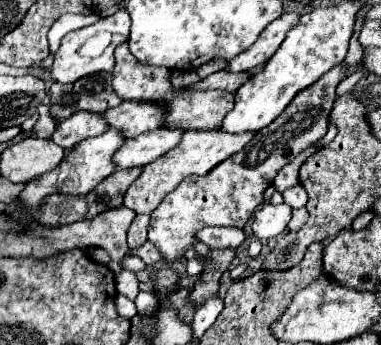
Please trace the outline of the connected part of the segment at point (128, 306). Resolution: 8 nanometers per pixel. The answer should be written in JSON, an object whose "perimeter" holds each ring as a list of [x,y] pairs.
{"perimeter":[[[119,295],[117,299],[117,311],[125,317],[125,319],[133,319],[135,315],[137,315],[137,309],[135,309],[135,303],[131,301],[131,299],[127,299],[127,297],[123,297],[123,295]]]}

